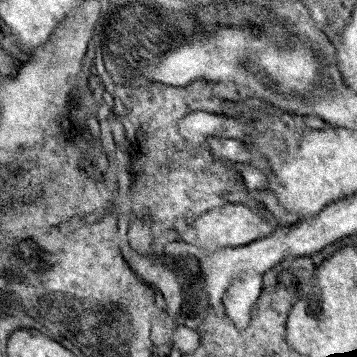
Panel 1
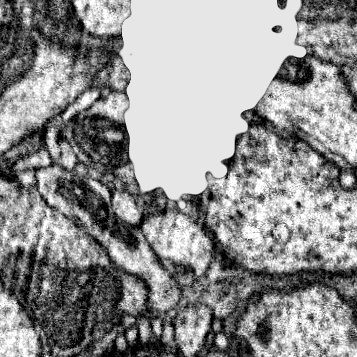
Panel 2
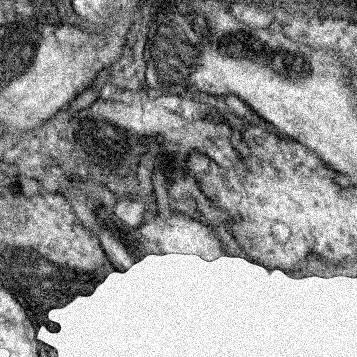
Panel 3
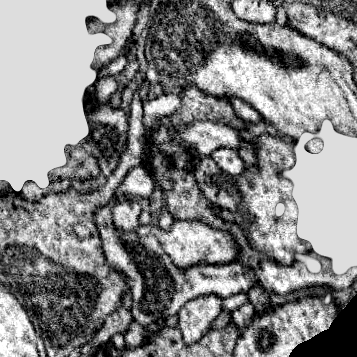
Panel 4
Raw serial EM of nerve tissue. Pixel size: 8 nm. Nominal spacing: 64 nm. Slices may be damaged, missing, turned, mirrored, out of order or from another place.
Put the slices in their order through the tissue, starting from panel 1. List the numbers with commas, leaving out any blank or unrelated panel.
1, 4, 3, 2

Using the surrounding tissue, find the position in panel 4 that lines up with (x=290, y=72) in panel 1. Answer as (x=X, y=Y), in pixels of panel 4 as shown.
(x=319, y=114)

